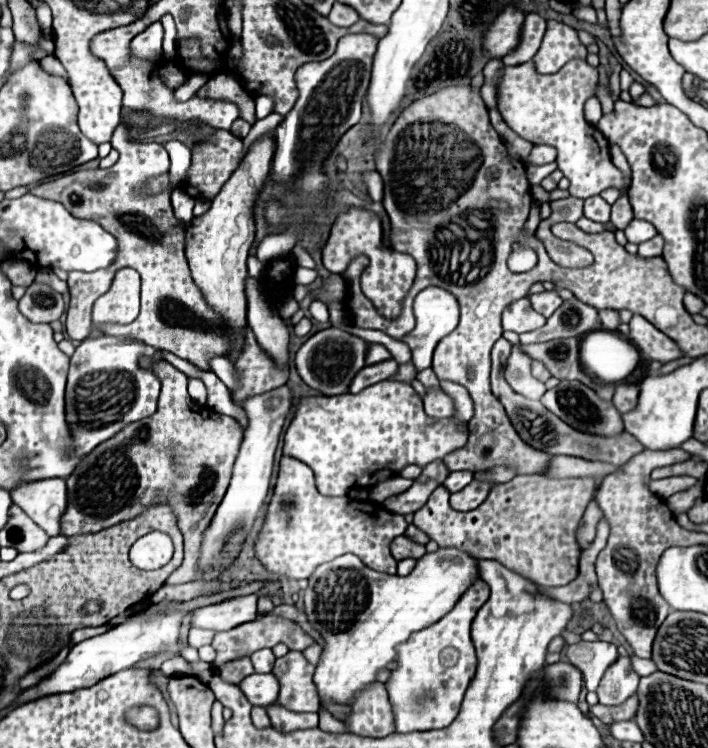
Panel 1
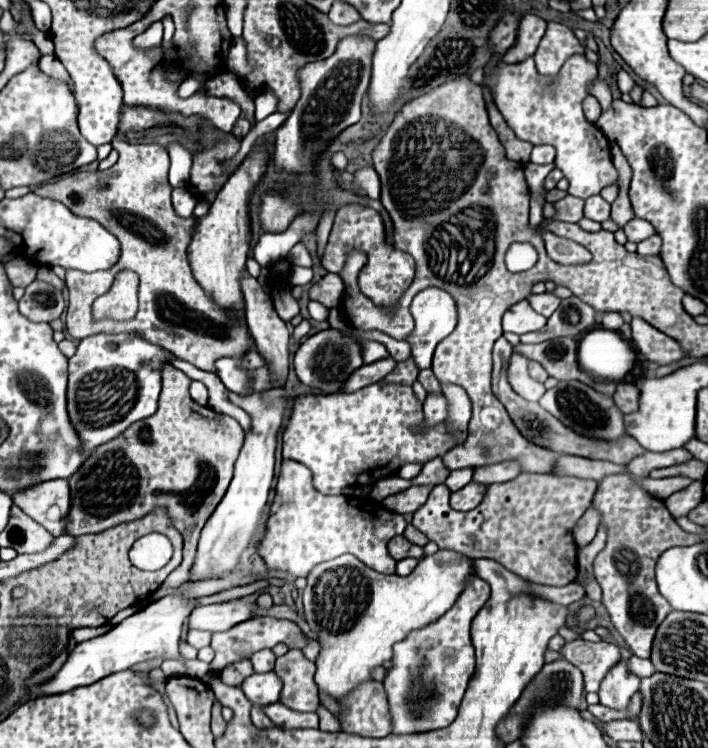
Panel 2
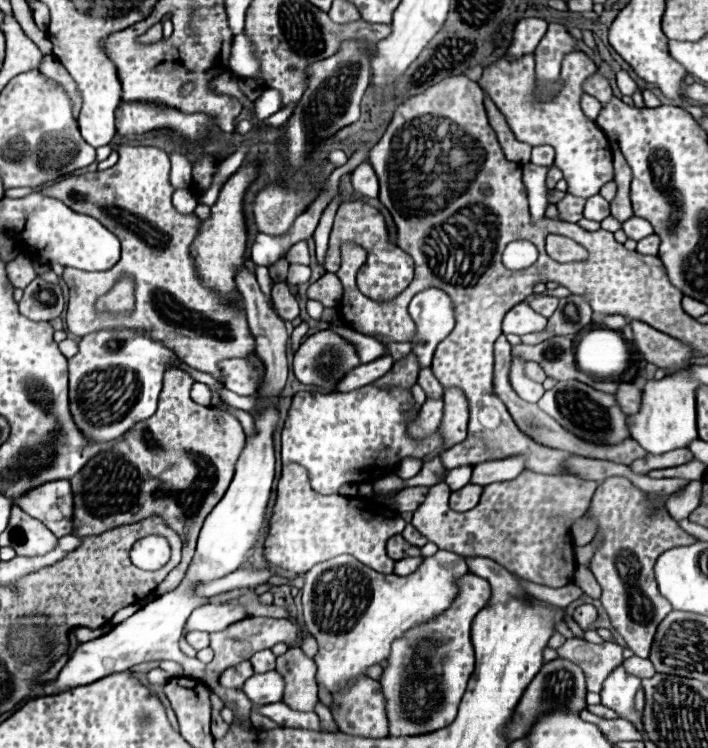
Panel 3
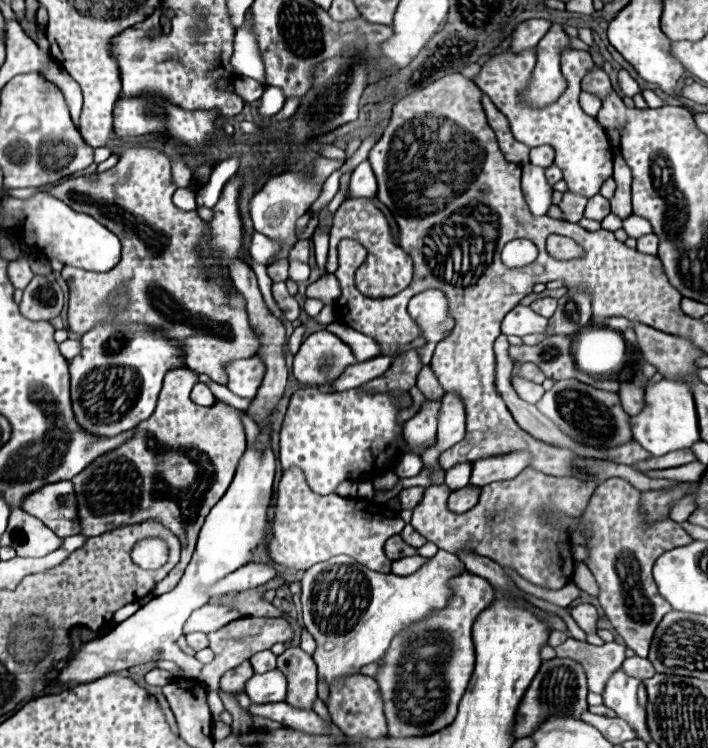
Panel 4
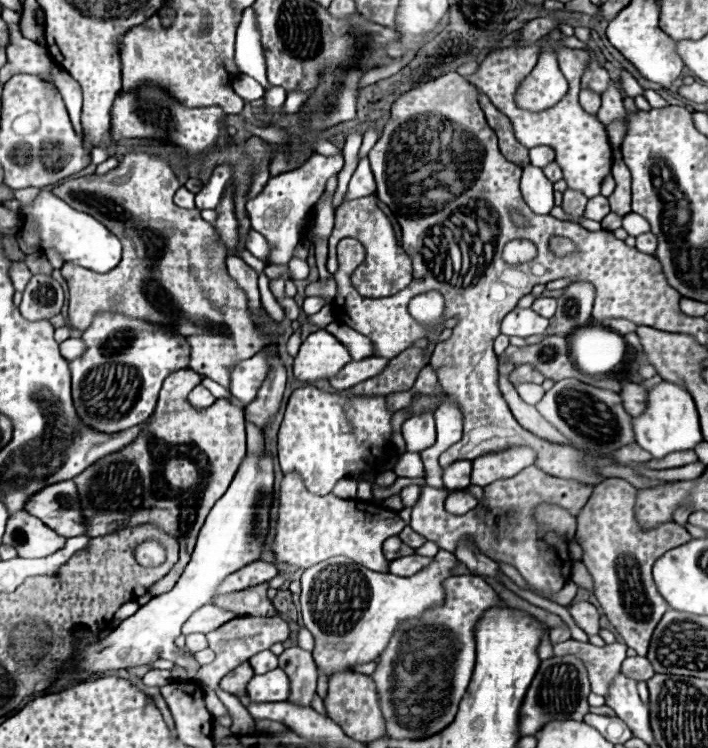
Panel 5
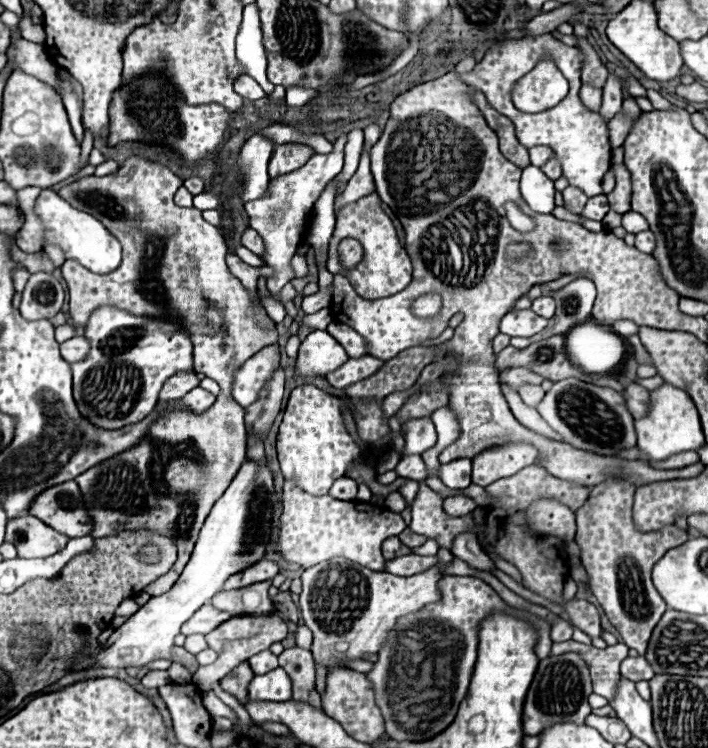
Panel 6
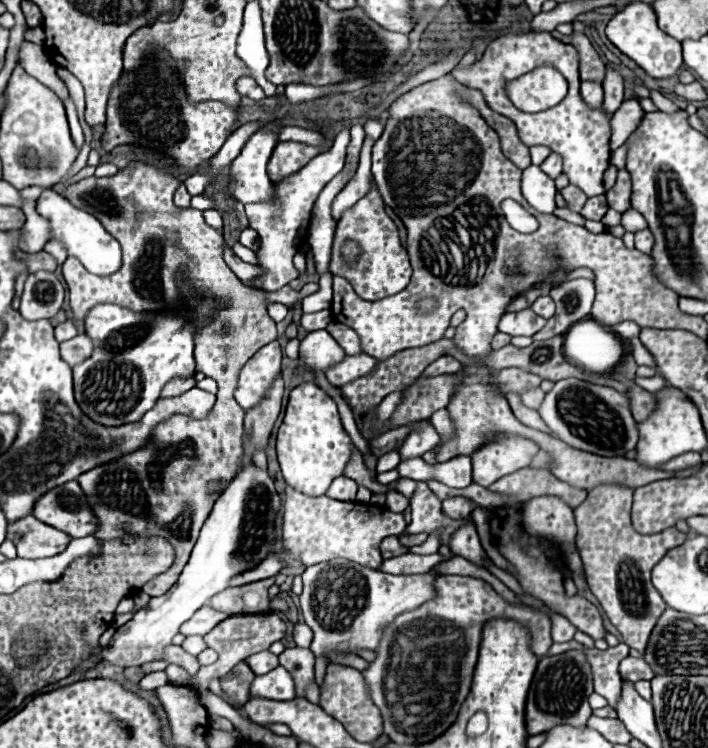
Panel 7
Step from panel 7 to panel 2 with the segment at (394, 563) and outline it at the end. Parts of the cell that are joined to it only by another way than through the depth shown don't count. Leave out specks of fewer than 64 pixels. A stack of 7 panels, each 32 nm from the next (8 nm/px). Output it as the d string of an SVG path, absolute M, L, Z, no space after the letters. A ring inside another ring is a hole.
M408 558L408 560L396 562L396 574L398 574L398 576L408 576L408 574L418 566L418 562L420 562L420 560L416 560L416 558Z

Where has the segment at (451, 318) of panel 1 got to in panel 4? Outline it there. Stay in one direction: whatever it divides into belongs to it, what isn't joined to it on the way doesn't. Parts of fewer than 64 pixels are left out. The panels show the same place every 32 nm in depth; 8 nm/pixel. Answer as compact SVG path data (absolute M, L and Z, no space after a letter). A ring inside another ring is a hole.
M426 290L410 300L408 312L422 326L422 338L428 344L418 348L418 352L422 362L430 364L436 344L444 338L444 332L454 328L454 318L448 316L448 300L440 290Z

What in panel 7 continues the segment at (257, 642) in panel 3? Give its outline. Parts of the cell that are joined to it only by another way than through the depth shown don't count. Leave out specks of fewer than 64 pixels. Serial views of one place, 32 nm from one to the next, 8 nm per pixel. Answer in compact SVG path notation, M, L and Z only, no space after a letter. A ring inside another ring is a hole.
M246 614L246 616L230 616L222 622L218 622L218 626L214 626L206 636L204 642L214 648L218 652L218 660L210 666L202 666L198 680L202 682L202 686L208 684L210 678L222 678L222 674L228 674L238 662L246 660L248 656L262 652L266 648L270 648L270 644L282 640L286 634L286 622L276 616L276 614Z

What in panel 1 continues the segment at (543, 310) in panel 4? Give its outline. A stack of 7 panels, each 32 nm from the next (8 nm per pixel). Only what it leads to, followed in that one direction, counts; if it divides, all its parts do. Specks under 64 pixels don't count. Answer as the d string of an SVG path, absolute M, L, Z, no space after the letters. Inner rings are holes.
M544 290L540 294L532 294L530 302L536 312L540 312L542 316L548 318L562 304L562 298L556 294L556 290Z

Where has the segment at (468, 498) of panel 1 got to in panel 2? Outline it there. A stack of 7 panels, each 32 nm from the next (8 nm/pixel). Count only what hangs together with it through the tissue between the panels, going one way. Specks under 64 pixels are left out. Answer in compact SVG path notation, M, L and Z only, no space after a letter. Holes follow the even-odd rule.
M470 482L468 486L464 486L462 490L450 496L450 506L458 512L468 512L482 502L484 492L486 492L486 486L478 486L476 482Z

